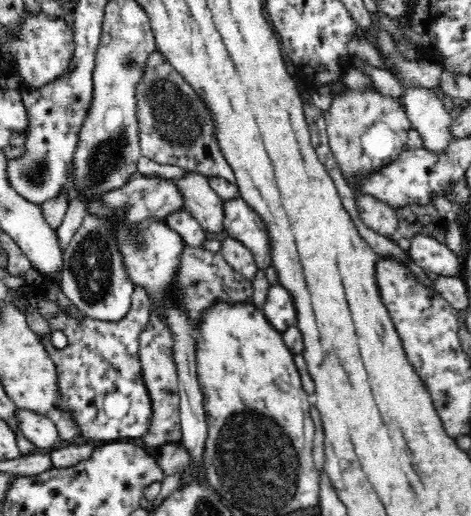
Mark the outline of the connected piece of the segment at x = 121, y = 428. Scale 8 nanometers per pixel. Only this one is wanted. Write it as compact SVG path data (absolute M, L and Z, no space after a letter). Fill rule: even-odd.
M134 286L131 307L124 319L114 322L104 322L84 316L76 319L68 316L64 307L59 306L58 313L48 318L50 331L61 330L66 335L68 344L63 349L52 345L50 334L42 337L42 343L50 352L52 360L60 376L63 401L60 402L60 411L71 411L74 421L80 431L80 437L103 441L119 441L121 439L144 437L150 431L152 423L151 393L142 377L142 366L139 358L139 337L149 322L150 303L143 289Z

